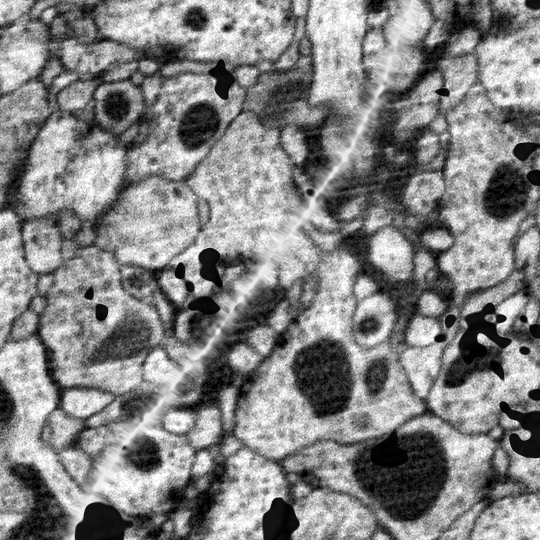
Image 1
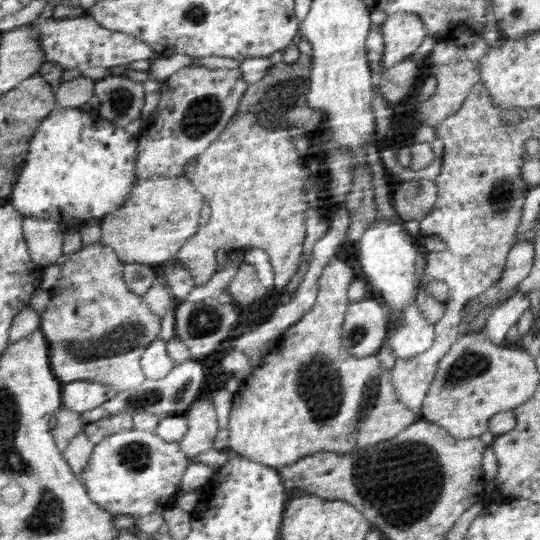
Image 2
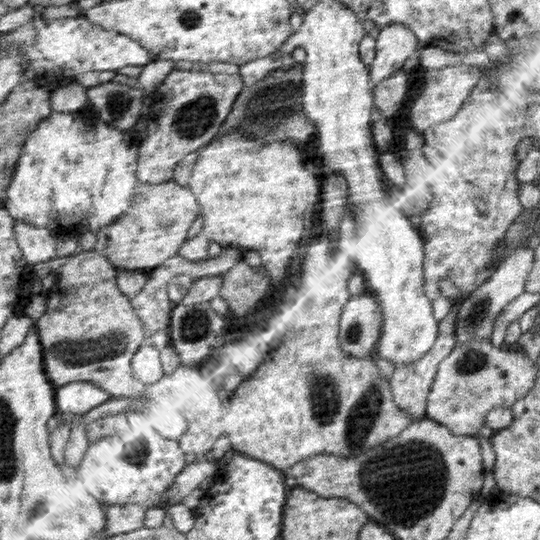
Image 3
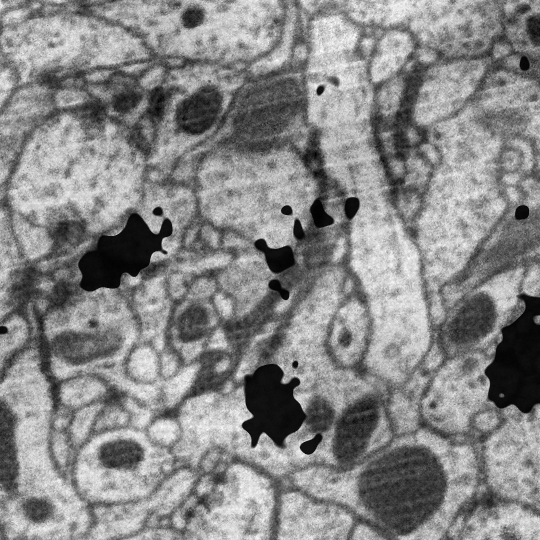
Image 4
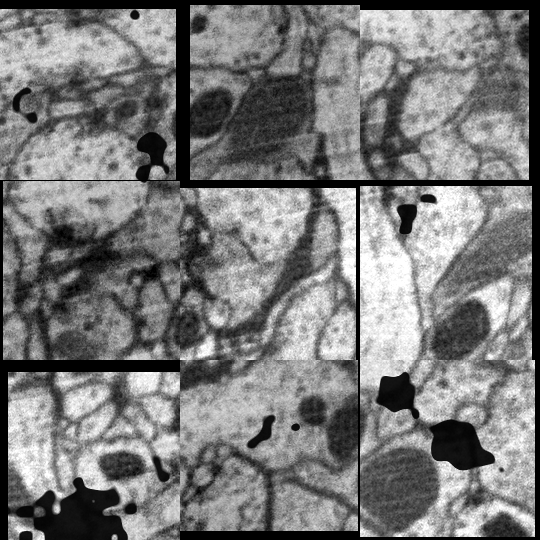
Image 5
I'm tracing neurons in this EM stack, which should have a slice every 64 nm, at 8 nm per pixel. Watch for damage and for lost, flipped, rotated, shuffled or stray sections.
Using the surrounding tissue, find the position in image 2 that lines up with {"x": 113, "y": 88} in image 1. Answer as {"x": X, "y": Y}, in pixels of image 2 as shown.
{"x": 116, "y": 82}

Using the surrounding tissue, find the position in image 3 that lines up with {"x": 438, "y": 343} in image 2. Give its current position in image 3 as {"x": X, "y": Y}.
{"x": 442, "y": 339}

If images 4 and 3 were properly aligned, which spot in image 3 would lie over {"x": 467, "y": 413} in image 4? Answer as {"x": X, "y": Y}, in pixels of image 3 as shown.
{"x": 471, "y": 409}

